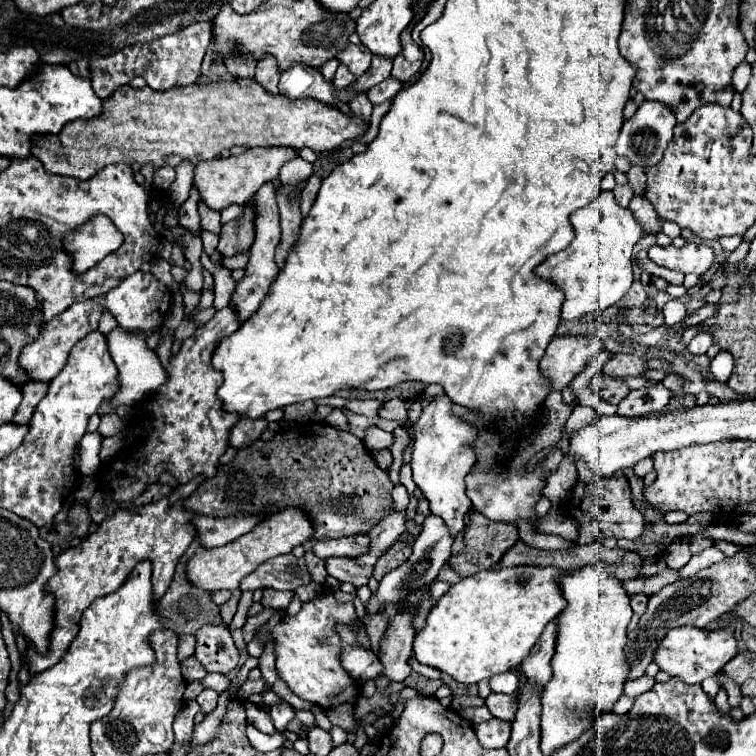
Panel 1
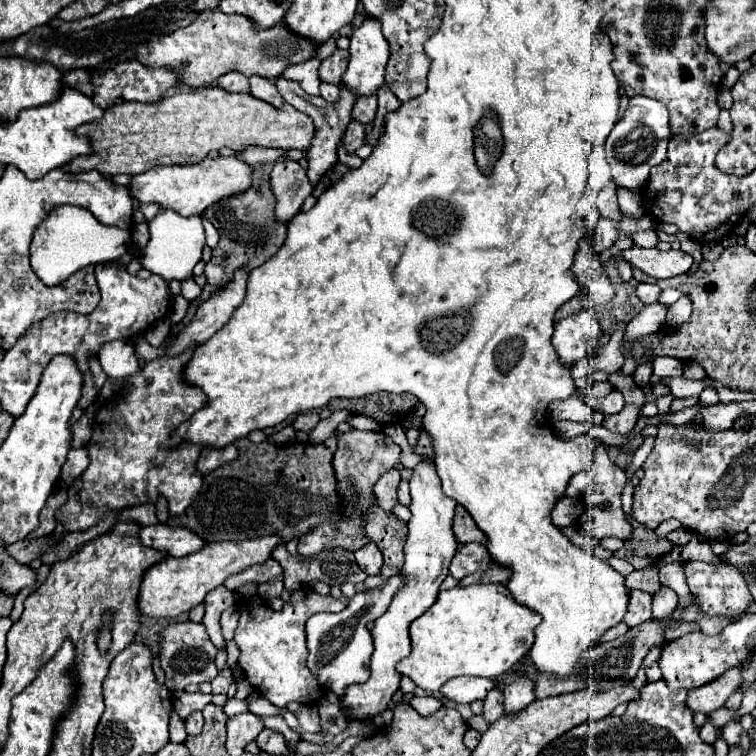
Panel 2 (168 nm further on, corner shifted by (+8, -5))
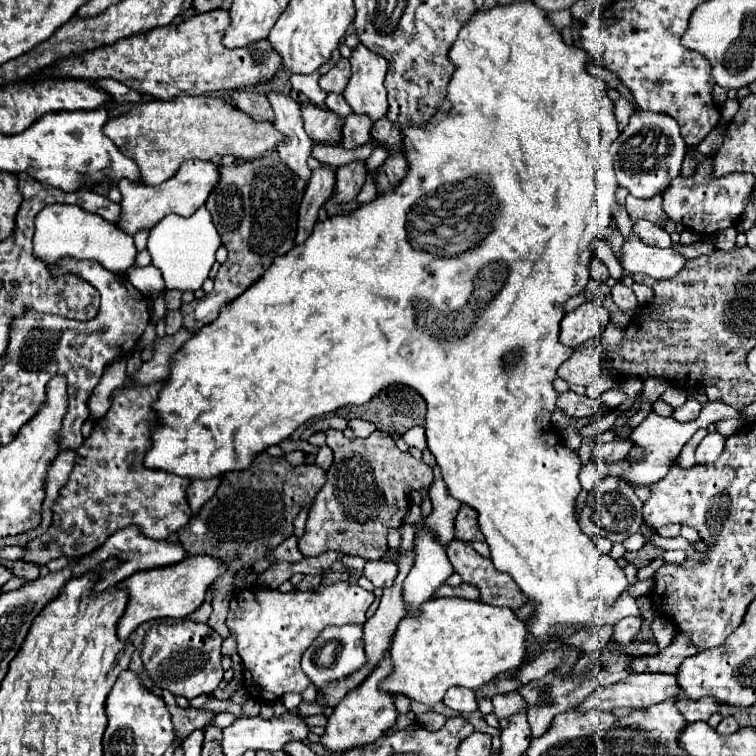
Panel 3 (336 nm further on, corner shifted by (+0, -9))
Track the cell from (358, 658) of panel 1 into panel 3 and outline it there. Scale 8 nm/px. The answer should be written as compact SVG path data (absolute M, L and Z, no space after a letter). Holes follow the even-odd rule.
M349 623L349 625L341 625L341 627L335 627L335 625L325 627L317 635L317 639L311 643L311 647L303 653L301 667L303 667L305 675L315 683L315 687L325 689L331 683L351 677L365 663L367 663L367 655L365 655L365 643L363 643L363 625Z

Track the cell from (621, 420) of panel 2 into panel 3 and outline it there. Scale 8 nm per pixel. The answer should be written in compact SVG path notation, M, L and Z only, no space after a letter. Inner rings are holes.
M615 437L613 441L597 447L597 451L605 457L605 463L615 463L619 459L625 459L627 451L633 447L633 441L631 439L621 439L621 437Z

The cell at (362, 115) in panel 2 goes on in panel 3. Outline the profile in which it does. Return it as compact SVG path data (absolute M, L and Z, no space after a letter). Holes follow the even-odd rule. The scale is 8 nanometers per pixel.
M351 113L349 117L345 117L345 125L343 125L343 147L347 149L357 149L365 143L371 141L371 127L373 127L373 119L367 115L357 115Z

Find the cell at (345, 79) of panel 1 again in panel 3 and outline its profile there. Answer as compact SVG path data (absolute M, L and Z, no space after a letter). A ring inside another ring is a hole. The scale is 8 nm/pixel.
M329 93L329 95L327 95L327 99L325 99L325 105L327 105L331 111L339 113L341 117L347 117L347 115L351 115L351 107L349 107L349 103L345 101L345 97L343 97L343 95Z

